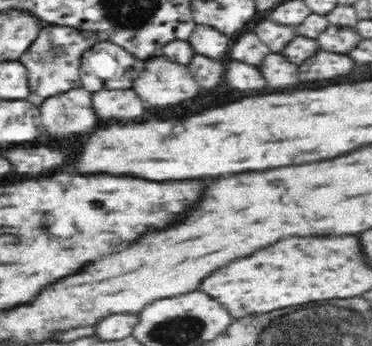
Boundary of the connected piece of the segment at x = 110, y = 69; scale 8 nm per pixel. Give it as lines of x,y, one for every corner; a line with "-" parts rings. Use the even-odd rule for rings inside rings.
97,41
85,50
80,61
80,80
82,87
89,92
101,89
133,88
133,82
145,68
146,60
136,58
129,50
113,42

